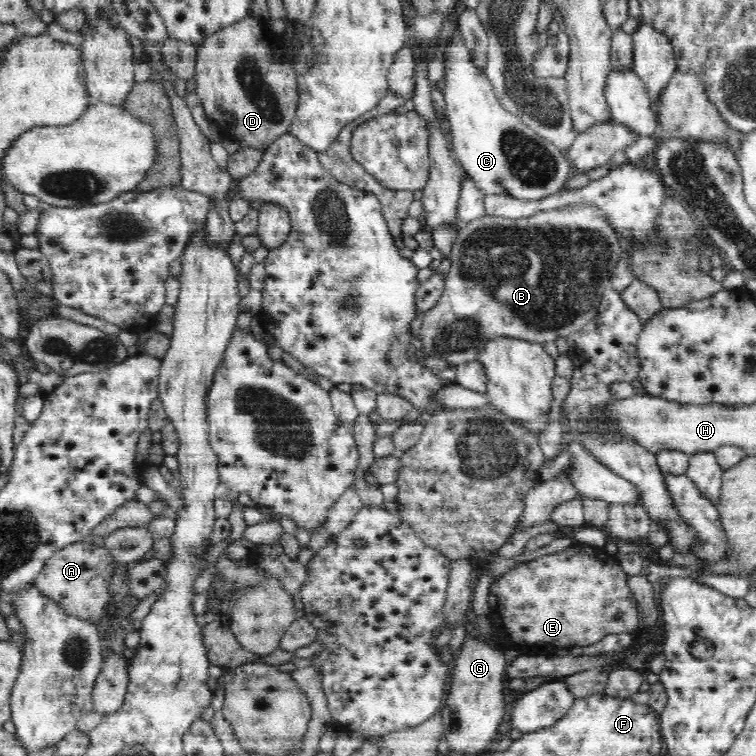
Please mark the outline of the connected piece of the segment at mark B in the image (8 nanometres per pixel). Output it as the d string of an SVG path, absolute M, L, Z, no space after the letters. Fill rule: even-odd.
M580 201L577 204L565 205L564 208L556 208L538 212L532 216L518 218L516 220L484 215L483 217L471 220L469 224L464 223L464 227L457 231L457 241L452 245L451 252L448 254L451 262L451 269L445 277L445 288L442 298L429 311L425 312L422 318L422 330L420 330L420 340L422 340L422 354L424 359L438 356L441 359L452 362L453 366L460 365L462 362L468 363L477 360L484 344L490 338L511 337L526 340L528 343L554 342L558 336L568 336L582 331L582 328L592 322L599 314L599 304L602 303L604 291L611 286L610 273L618 259L625 257L625 244L610 223L610 219L604 215L604 211L594 204L585 204Z

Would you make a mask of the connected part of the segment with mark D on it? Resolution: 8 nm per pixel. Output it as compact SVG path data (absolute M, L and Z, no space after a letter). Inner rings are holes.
M250 16L230 27L224 27L207 36L197 45L194 80L195 93L200 98L209 120L213 120L224 138L238 141L242 148L267 149L280 136L289 133L299 104L298 76L287 56L282 56L276 46L278 33L260 26L258 19Z

